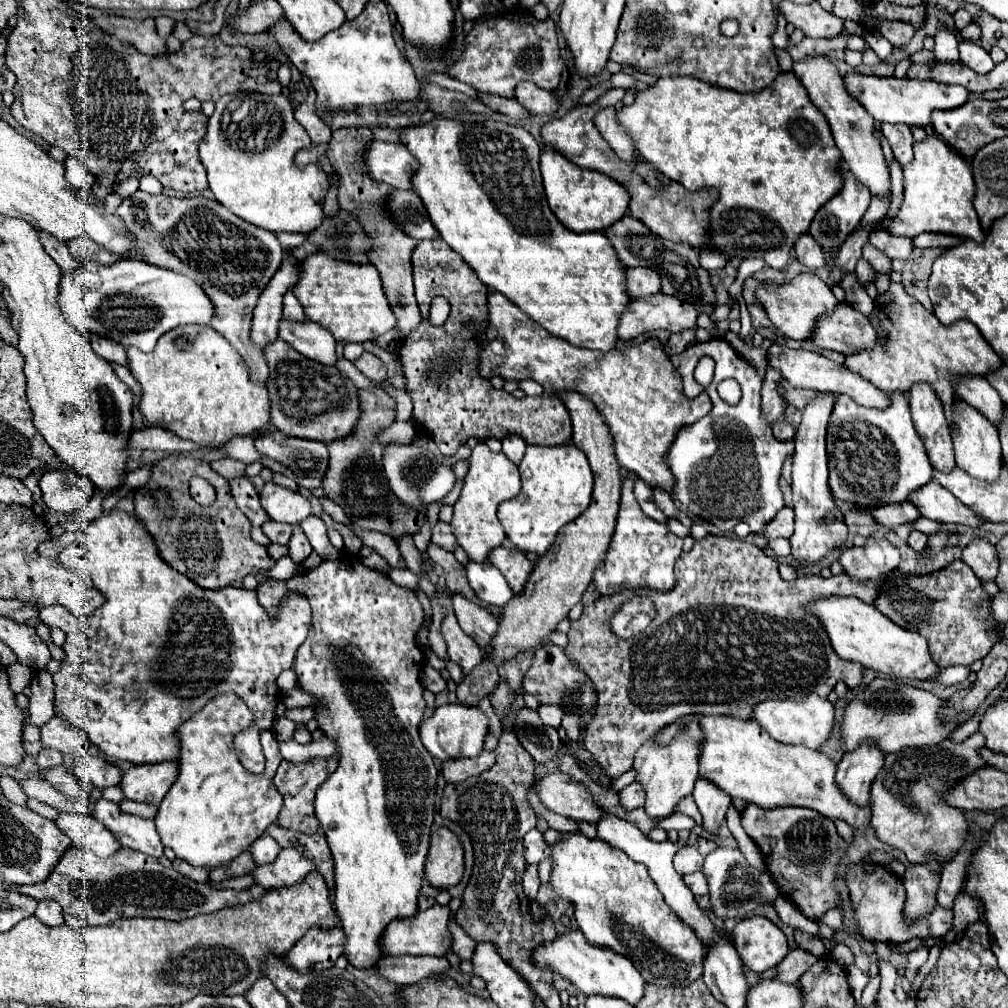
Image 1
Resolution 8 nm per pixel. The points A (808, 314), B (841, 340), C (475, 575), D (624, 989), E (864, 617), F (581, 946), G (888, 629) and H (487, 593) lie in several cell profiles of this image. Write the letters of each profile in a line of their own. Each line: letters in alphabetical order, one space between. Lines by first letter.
A
B
C H
D F
E G

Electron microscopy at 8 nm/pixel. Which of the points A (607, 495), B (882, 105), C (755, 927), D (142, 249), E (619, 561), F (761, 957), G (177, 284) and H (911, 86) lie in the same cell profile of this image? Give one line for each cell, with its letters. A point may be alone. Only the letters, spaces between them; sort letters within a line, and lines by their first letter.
A
B H
C F
D
E
G

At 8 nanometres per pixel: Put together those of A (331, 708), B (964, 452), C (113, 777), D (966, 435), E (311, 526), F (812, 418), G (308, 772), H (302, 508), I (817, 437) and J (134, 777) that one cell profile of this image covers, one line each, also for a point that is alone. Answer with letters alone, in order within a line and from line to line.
A
B D
C
E
F I
G
H
J

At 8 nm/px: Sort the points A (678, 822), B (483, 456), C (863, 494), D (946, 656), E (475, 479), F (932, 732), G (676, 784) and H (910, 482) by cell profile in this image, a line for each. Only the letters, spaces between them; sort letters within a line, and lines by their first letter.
A
B E
C H
D
F
G

